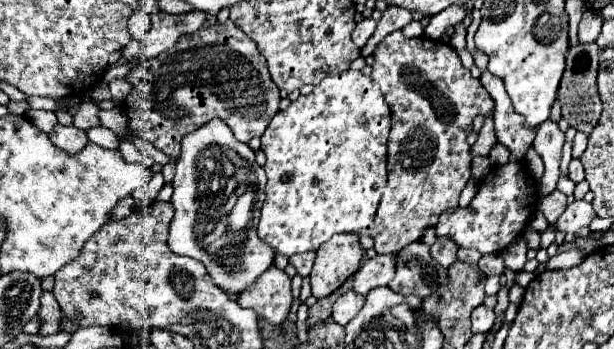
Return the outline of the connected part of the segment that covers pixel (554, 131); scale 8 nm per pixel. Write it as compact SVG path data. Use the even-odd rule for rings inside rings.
M547 119L545 125L537 127L537 137L533 147L545 161L545 175L539 181L539 195L549 195L551 191L555 191L557 179L561 177L559 167L561 167L563 143L565 143L565 133L551 119Z

